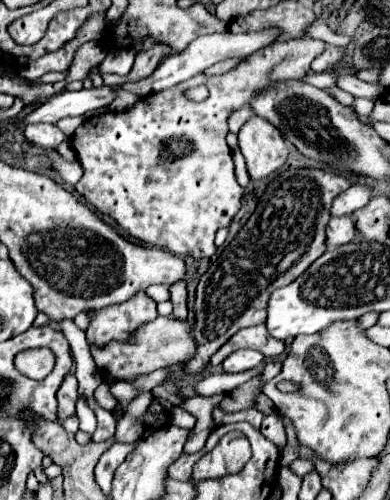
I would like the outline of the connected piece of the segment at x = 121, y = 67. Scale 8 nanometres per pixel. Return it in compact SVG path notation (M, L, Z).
M122 49L118 53L108 53L106 59L99 64L100 74L128 75L134 65L135 55L134 49Z

